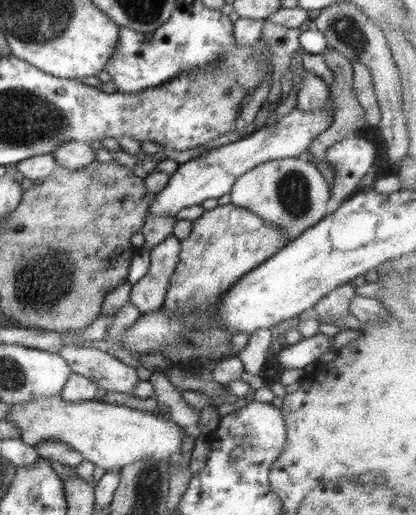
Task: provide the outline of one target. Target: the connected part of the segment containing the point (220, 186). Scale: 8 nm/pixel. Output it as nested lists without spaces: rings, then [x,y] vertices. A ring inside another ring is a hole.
[[[331,70],[325,71],[319,77],[325,83],[324,89],[330,91],[330,101],[320,113],[304,115],[298,107],[294,107],[287,115],[279,118],[273,126],[264,126],[240,140],[219,146],[217,149],[205,152],[201,157],[179,164],[167,185],[155,196],[155,201],[149,207],[149,216],[176,217],[184,207],[201,205],[206,199],[218,199],[227,195],[237,181],[237,177],[256,165],[286,157],[298,158],[301,153],[308,151],[310,143],[332,124],[336,112],[333,93],[337,88],[332,86],[334,73]]]

